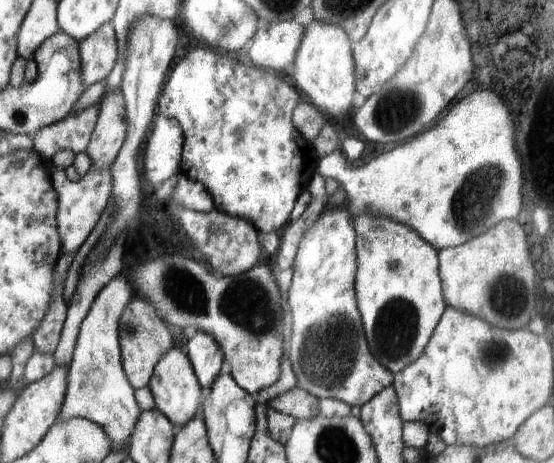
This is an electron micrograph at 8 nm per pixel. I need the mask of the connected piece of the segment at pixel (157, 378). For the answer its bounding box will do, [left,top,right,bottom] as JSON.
[148,348,201,428]

